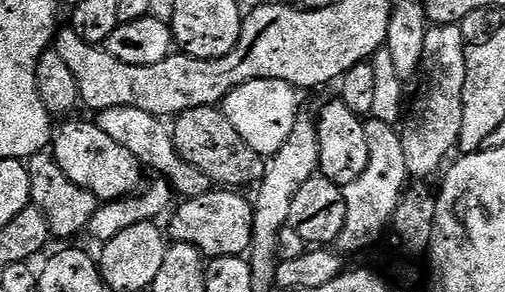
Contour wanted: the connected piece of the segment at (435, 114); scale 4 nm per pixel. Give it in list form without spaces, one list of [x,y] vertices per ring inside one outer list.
[[[459,24],[432,25],[425,35],[425,54],[436,53],[436,62],[432,65],[432,82],[424,97],[424,110],[420,117],[414,118],[410,125],[402,129],[400,138],[402,151],[406,155],[408,175],[412,179],[432,177],[436,172],[439,174],[450,154],[460,144],[462,95],[466,87],[466,40],[464,41],[464,33],[460,28]]]

